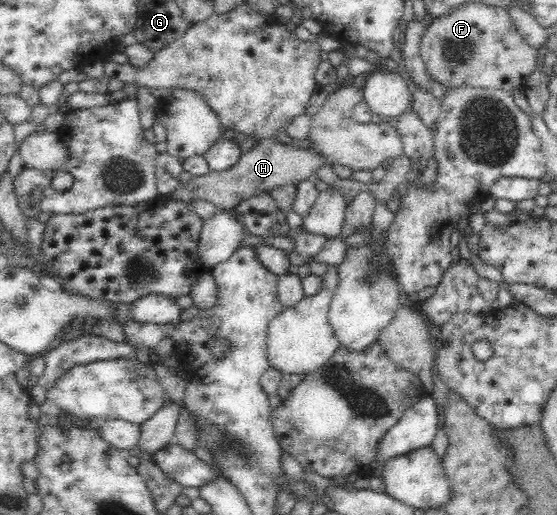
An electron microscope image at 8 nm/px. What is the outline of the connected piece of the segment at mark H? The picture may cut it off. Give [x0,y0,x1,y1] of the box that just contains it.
[169,140,332,210]

